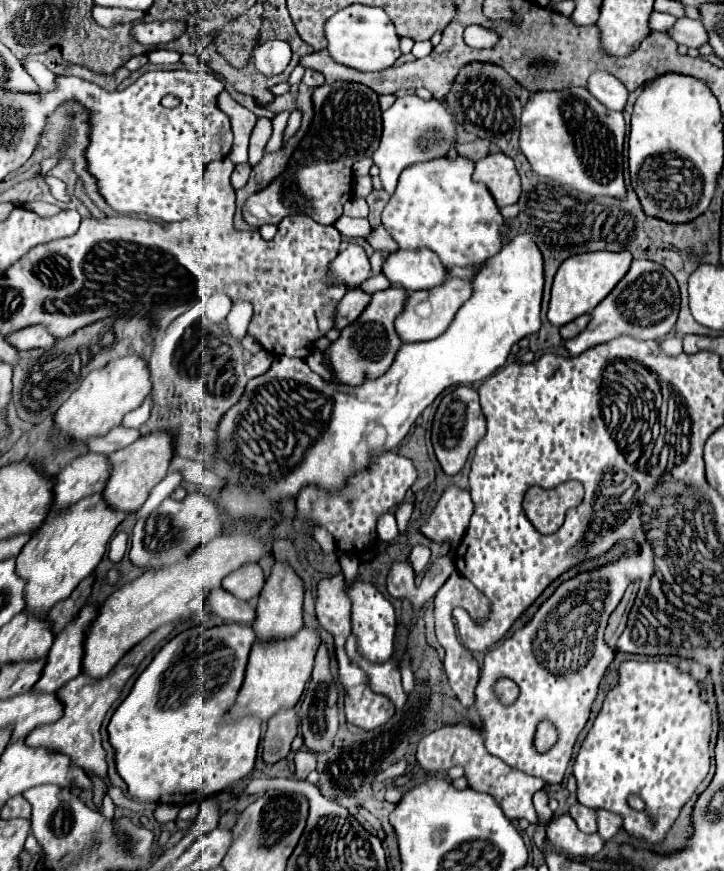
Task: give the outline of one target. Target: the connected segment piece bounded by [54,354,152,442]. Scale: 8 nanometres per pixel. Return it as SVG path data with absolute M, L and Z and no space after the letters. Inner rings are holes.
M128 354L90 372L82 380L80 388L58 408L54 422L66 436L86 442L90 436L102 436L108 430L120 426L124 414L138 408L150 392L152 380L144 358L138 354Z

